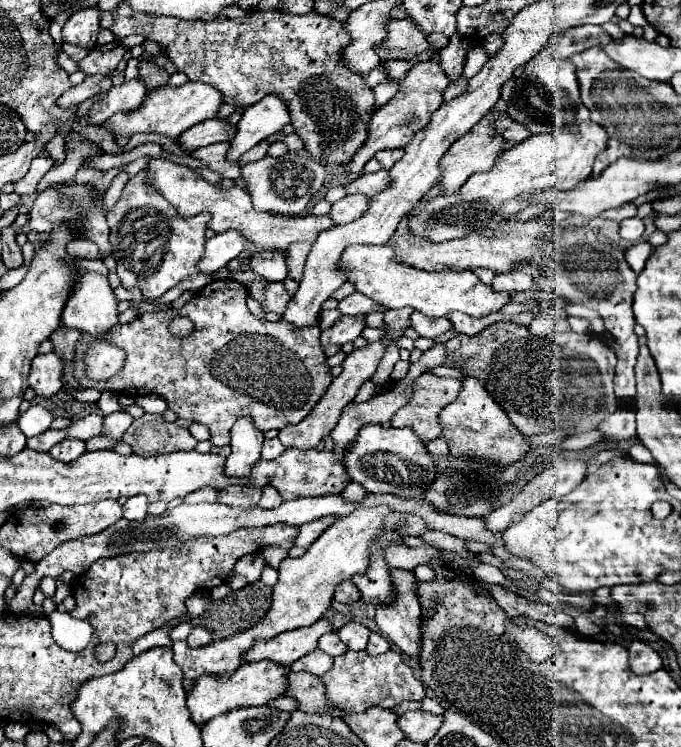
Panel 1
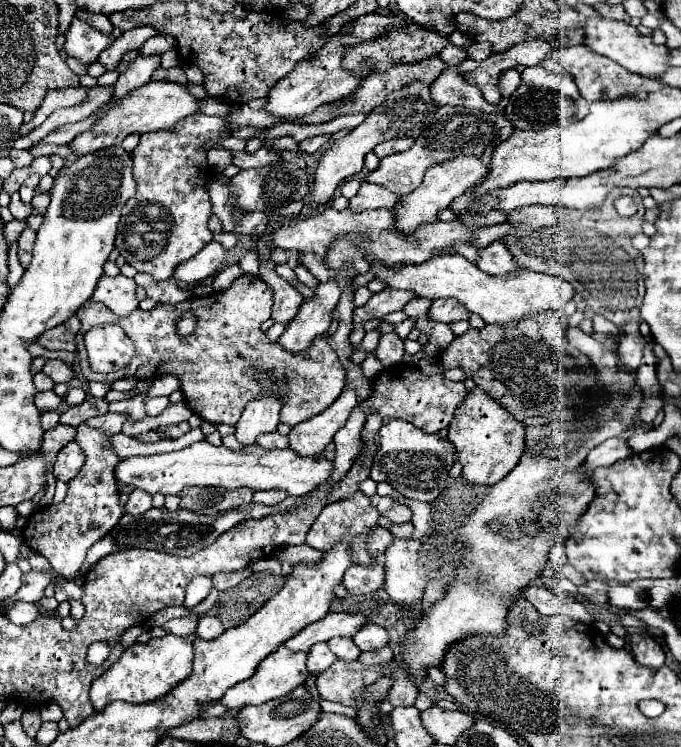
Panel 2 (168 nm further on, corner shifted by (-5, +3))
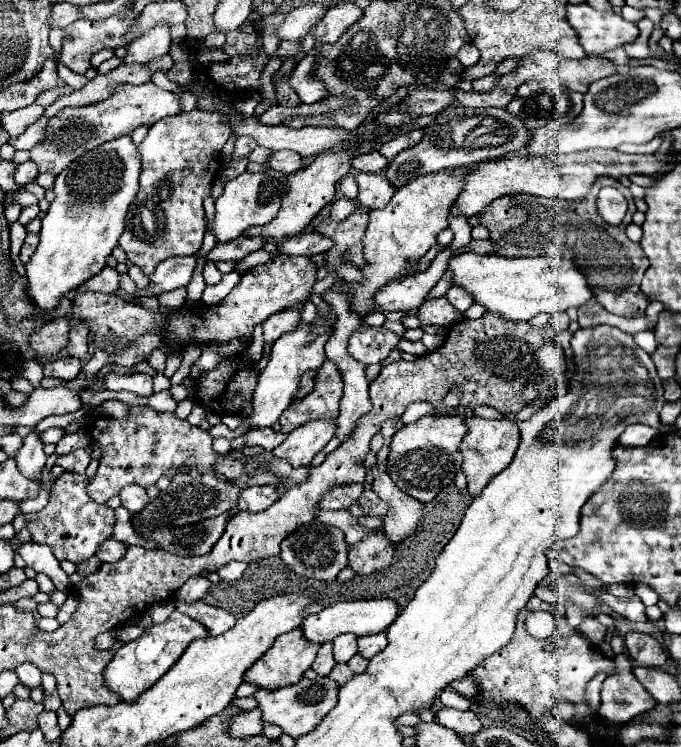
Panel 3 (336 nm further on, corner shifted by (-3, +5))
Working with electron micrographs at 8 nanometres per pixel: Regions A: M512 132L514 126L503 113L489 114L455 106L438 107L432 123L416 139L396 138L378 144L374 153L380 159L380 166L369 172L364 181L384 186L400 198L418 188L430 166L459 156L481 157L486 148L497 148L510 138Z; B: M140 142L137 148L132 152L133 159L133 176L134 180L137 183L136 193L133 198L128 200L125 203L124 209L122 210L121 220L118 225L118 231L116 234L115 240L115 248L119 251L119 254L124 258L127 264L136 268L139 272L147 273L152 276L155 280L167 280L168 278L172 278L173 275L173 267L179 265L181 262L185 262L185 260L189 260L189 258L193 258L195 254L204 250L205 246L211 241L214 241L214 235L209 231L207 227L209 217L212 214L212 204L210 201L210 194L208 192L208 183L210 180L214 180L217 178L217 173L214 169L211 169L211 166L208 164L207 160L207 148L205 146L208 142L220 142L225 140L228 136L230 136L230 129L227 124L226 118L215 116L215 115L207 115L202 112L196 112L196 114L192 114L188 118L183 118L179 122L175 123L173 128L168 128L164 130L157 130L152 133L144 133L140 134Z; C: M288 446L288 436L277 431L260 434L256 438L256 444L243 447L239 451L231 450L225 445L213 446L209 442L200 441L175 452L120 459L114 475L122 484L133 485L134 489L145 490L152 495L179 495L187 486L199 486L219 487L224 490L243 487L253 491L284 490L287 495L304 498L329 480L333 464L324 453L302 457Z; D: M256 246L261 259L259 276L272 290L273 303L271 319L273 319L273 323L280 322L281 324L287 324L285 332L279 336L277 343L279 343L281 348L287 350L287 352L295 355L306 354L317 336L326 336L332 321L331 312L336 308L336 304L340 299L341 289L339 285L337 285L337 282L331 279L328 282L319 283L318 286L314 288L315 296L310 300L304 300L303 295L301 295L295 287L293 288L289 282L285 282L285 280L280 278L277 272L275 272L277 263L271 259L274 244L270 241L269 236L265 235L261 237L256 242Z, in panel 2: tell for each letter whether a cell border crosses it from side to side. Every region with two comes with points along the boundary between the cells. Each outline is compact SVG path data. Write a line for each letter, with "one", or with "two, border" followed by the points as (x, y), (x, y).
A: two, border (414, 139), (412, 144), (406, 149), (380, 159)
B: one
C: two, border (256, 444), (266, 449), (287, 447)
D: two, border (304, 300), (292, 319), (286, 323)

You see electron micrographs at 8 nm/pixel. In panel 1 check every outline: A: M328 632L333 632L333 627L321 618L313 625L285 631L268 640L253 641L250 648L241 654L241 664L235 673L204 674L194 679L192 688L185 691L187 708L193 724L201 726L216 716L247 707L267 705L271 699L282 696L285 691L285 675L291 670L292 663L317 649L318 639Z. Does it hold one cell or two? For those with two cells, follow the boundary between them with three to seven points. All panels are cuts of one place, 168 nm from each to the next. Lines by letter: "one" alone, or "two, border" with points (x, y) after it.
A: two, border (241, 664), (266, 659), (289, 668)

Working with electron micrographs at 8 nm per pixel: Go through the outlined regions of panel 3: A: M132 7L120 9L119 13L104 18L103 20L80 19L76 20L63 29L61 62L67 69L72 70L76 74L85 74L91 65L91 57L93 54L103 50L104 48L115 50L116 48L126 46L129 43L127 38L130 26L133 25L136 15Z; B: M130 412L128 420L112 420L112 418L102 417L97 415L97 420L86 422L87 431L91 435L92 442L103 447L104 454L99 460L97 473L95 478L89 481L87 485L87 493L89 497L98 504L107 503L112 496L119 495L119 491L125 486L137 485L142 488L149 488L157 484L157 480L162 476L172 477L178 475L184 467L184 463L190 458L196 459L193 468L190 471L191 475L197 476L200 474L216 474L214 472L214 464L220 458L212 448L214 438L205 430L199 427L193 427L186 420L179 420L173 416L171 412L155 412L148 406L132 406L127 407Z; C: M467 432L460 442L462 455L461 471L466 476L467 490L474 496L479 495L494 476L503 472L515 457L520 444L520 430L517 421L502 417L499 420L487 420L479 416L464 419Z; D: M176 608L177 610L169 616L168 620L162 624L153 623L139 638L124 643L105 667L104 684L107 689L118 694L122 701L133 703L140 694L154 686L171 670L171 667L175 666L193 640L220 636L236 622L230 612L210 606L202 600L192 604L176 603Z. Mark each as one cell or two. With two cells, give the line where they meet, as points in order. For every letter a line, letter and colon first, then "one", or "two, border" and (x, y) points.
A: one
B: one
C: one
D: two, border (177, 609), (196, 619), (205, 628), (208, 636)

